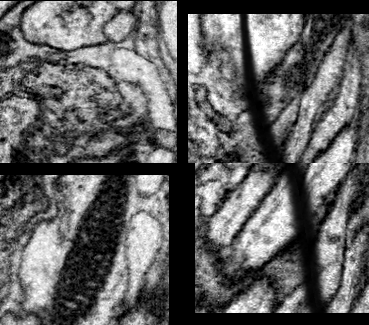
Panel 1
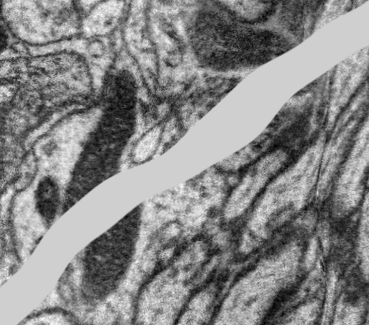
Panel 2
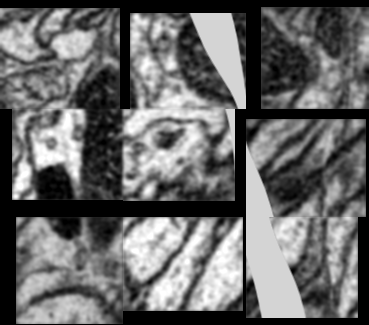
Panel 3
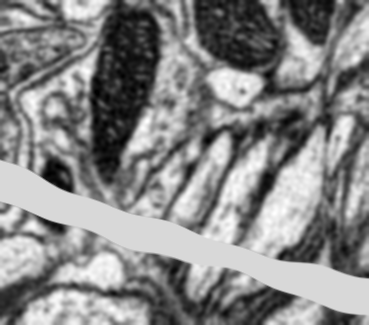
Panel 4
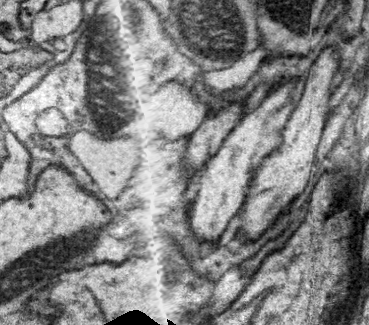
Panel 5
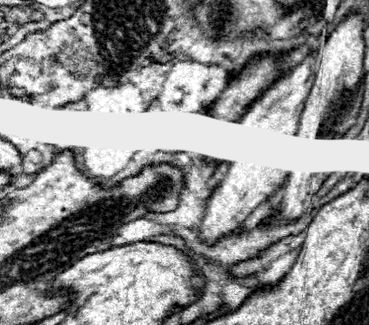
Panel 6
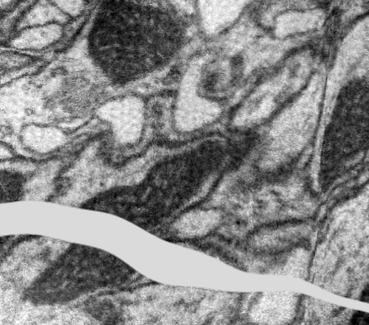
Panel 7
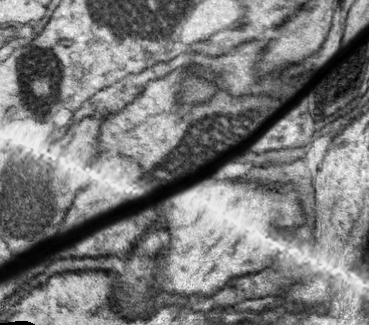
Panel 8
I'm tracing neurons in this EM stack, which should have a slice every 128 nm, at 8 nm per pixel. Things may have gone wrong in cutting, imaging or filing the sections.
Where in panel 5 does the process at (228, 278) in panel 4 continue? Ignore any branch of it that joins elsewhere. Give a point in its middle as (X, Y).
(284, 175)

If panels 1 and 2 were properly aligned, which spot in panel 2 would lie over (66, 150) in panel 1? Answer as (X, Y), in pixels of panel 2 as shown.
(48, 138)

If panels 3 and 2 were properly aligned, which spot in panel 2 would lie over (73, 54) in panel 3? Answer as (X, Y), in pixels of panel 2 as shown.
(86, 34)

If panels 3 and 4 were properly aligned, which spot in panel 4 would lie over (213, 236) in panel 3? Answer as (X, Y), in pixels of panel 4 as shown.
(234, 230)

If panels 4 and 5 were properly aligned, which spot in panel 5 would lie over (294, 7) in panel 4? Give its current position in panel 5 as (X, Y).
(271, 1)

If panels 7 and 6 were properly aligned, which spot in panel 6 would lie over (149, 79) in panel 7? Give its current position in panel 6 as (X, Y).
(148, 52)

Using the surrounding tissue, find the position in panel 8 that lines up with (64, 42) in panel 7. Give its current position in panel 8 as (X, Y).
(63, 17)

